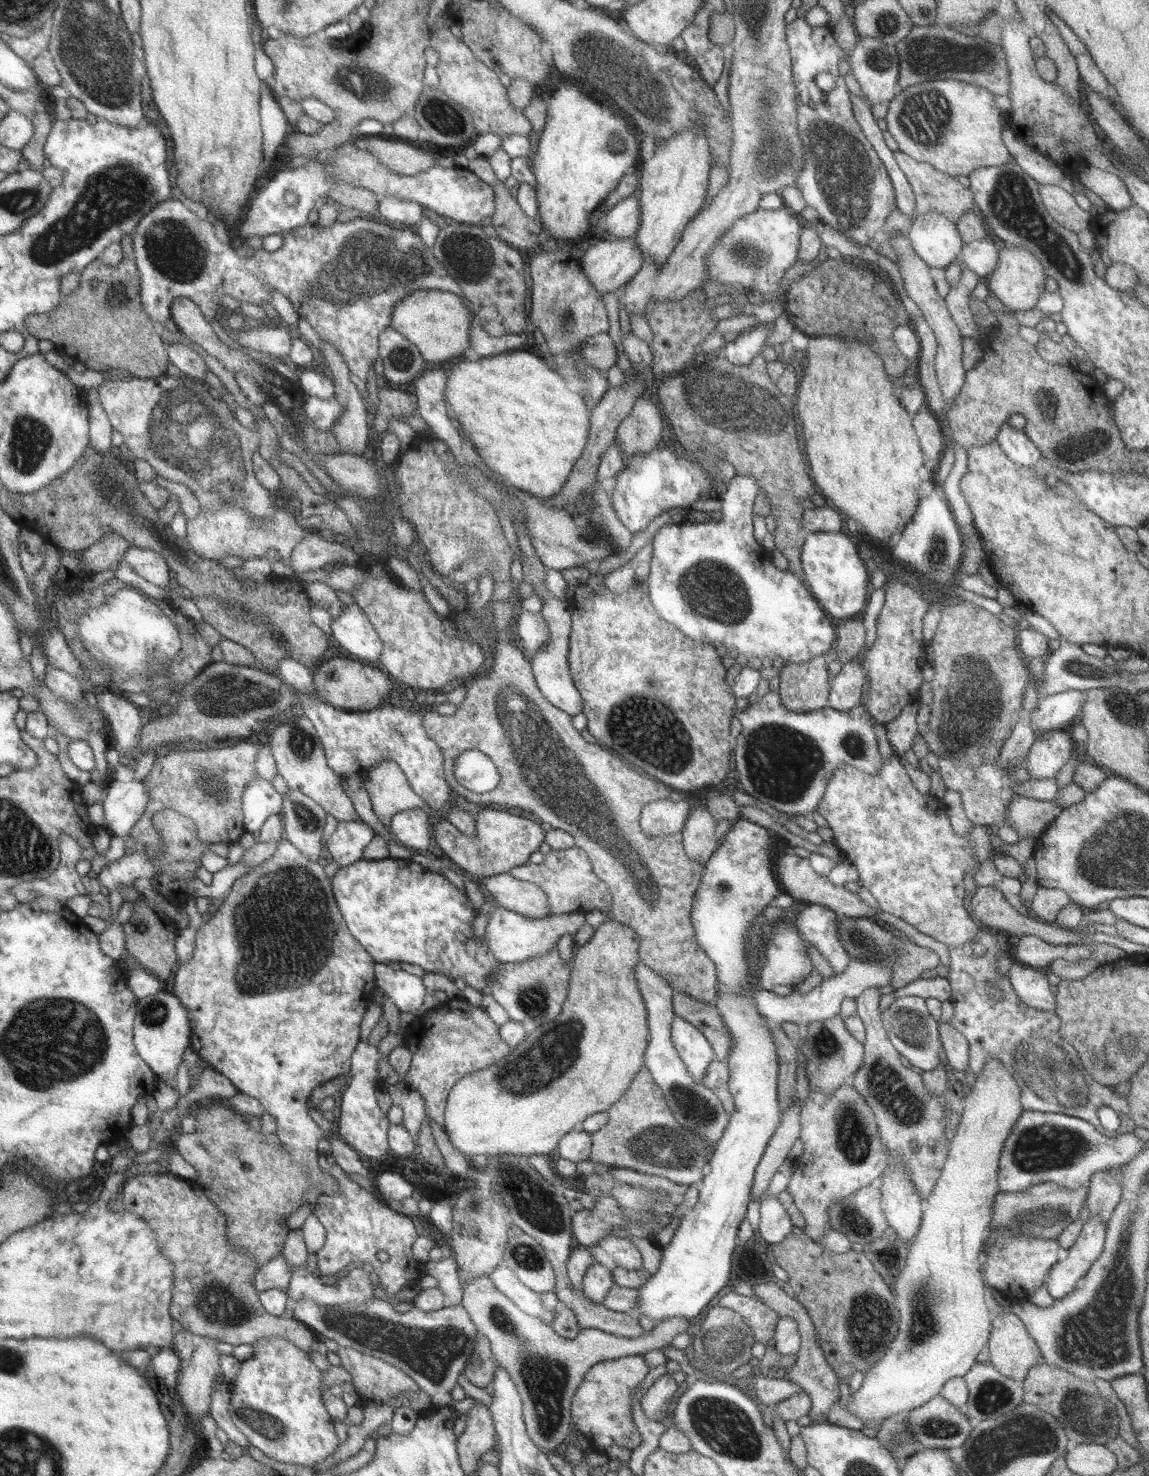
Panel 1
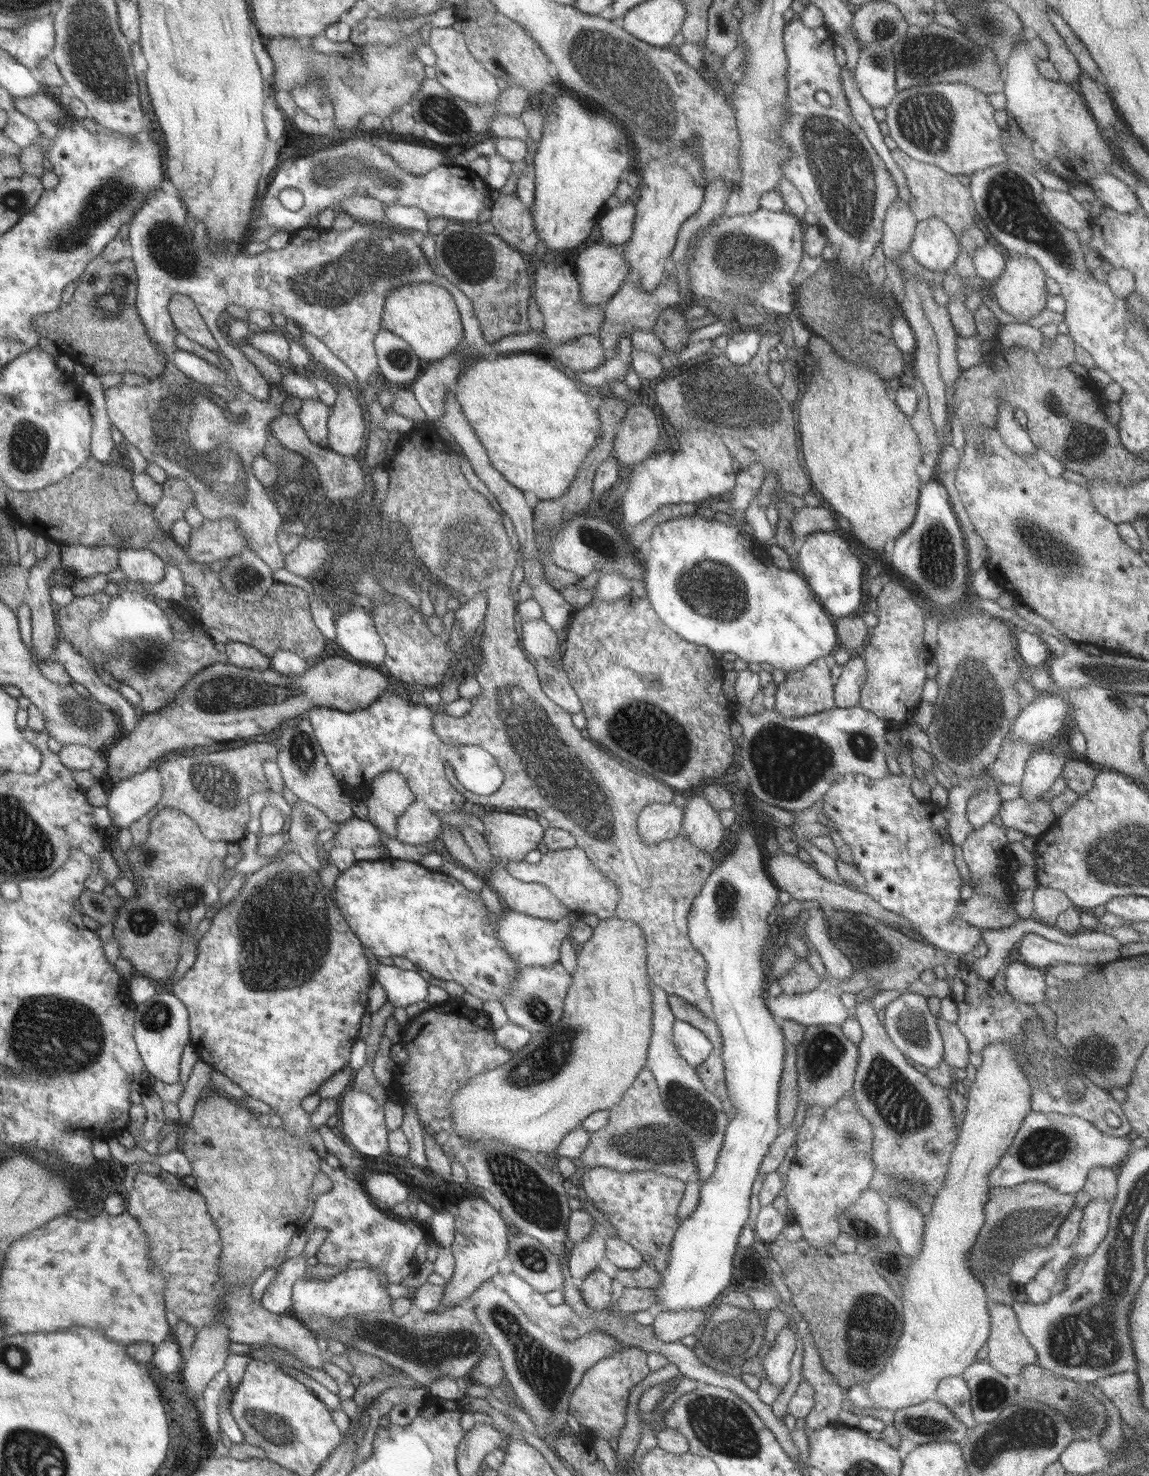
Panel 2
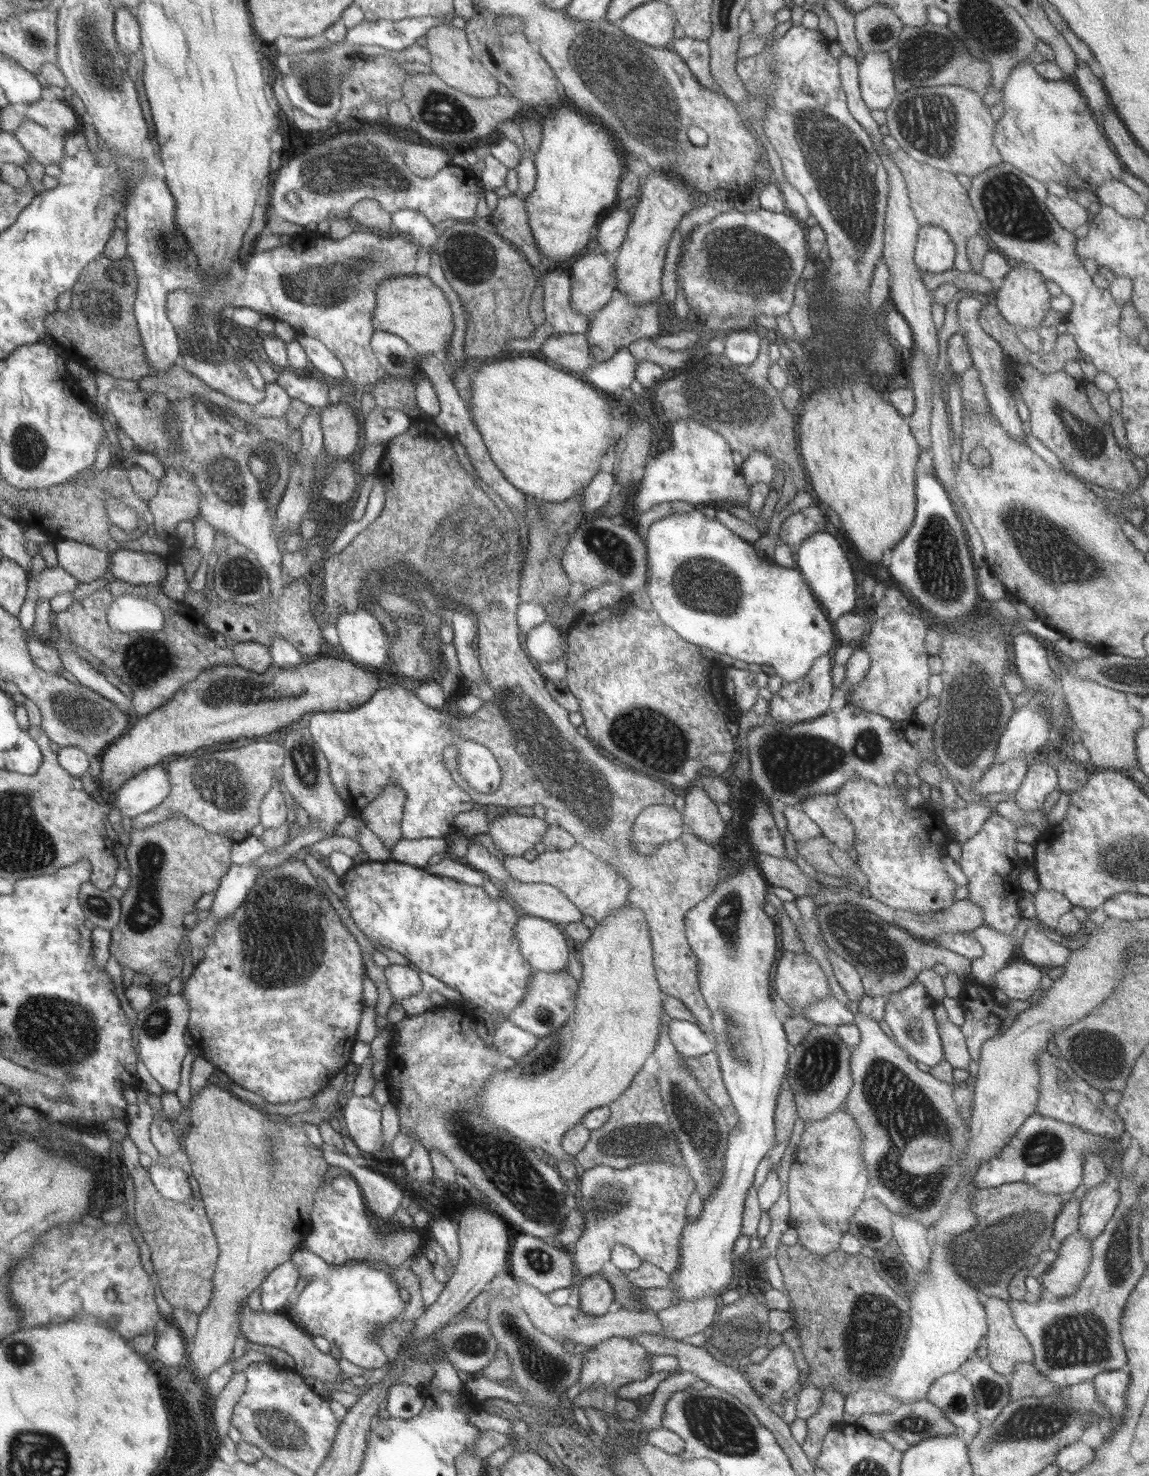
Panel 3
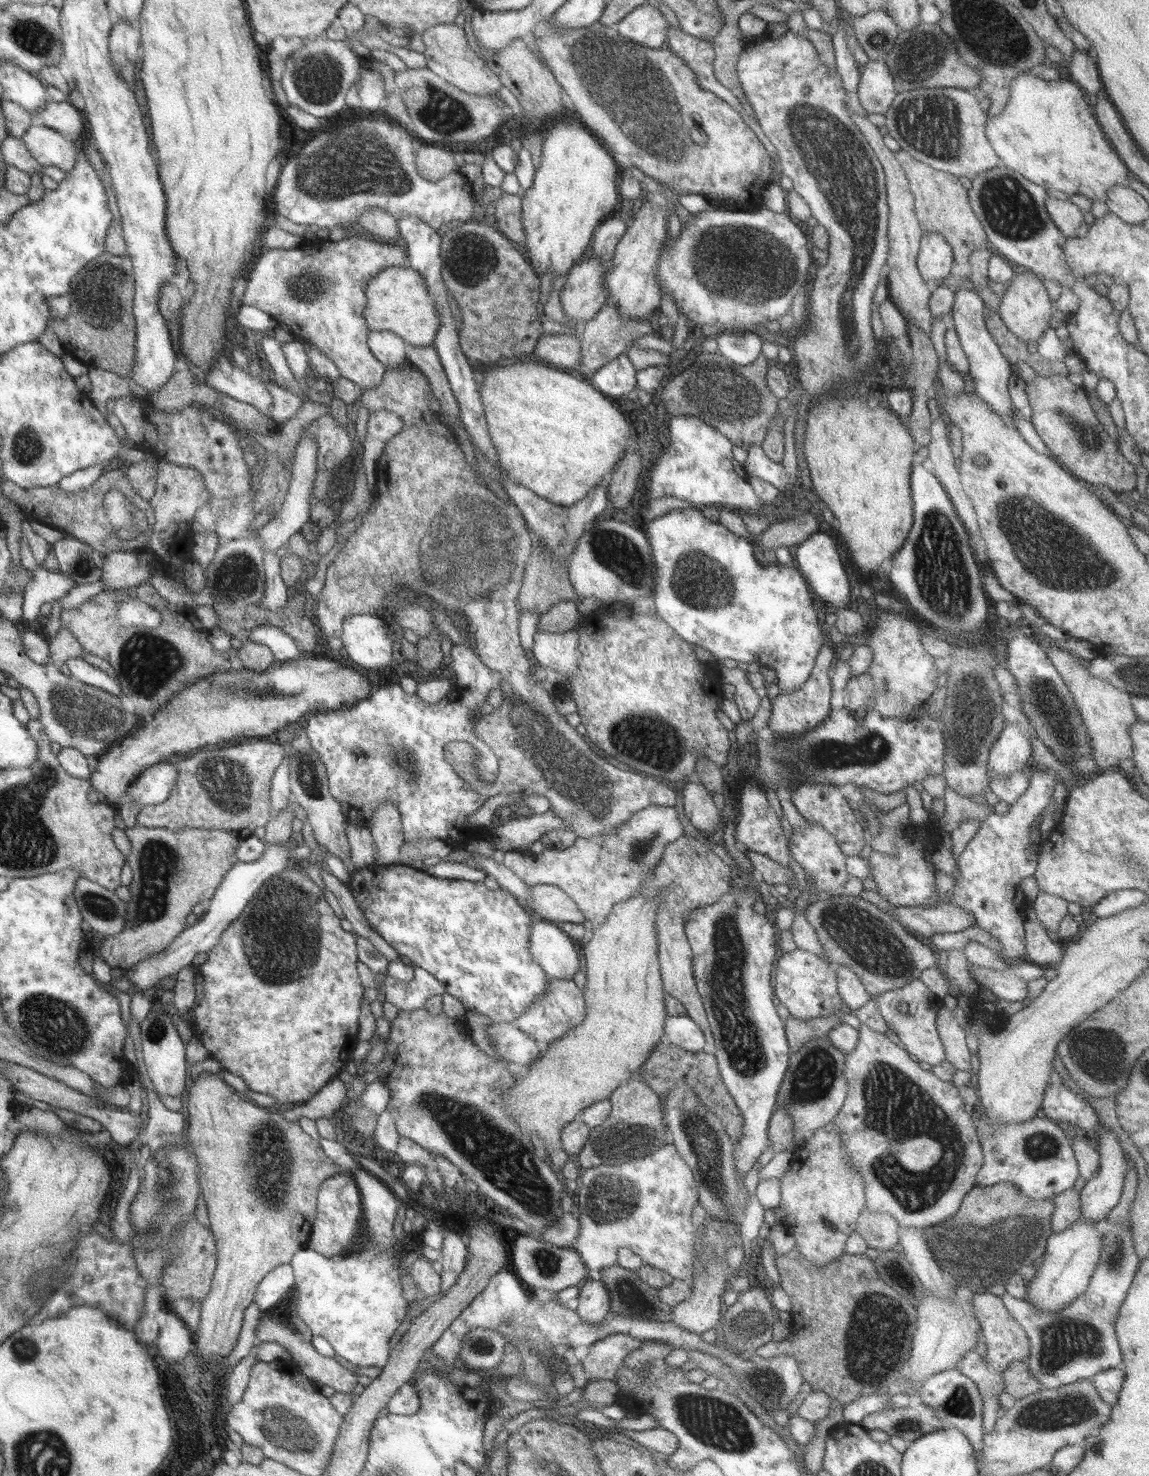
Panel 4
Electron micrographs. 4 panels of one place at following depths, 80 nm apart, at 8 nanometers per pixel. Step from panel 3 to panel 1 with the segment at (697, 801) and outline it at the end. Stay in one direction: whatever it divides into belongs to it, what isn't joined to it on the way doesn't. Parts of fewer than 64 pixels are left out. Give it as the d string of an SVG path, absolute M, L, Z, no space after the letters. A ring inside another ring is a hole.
M692 806L690 816L680 833L684 850L692 860L704 864L717 849L720 842L716 834L717 824L707 806Z

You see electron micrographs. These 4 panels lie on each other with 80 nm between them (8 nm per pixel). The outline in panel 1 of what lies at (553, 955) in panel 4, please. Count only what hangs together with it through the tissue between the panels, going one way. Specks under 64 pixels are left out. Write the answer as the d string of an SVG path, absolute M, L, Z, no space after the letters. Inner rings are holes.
M496 906L486 926L484 941L502 963L514 964L529 961L531 958L538 957L539 954L545 954L555 948L558 940L564 934L574 934L585 922L584 915L585 912L574 912L559 915L550 914L543 919L531 919L526 915L518 914L517 911Z

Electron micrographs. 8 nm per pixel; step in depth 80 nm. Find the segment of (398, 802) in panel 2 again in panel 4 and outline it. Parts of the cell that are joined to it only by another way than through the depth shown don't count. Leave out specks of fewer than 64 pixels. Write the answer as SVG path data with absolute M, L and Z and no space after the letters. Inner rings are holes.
M383 802L376 811L372 811L372 819L367 824L377 848L375 864L401 864L401 849L405 840L400 811L393 802Z

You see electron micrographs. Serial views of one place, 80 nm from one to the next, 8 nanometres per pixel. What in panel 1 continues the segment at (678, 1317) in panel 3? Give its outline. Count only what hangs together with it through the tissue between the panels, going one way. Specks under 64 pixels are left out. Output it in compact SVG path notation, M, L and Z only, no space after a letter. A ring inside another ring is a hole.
M480 1276L462 1282L461 1306L479 1334L490 1342L498 1367L506 1370L520 1393L523 1419L529 1437L542 1449L559 1452L562 1444L571 1439L571 1398L589 1369L605 1360L623 1356L644 1355L649 1350L671 1344L677 1334L688 1332L690 1320L670 1318L660 1321L651 1331L638 1338L622 1338L596 1329L582 1329L573 1339L565 1339L540 1319L528 1316L508 1296L496 1289L492 1280Z

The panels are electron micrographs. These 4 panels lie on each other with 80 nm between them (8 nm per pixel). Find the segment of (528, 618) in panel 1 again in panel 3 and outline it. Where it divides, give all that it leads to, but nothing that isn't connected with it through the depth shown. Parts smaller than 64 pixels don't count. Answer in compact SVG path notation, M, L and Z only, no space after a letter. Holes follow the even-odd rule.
M550 620L532 628L527 634L526 646L530 656L539 663L554 662L564 656L562 632Z

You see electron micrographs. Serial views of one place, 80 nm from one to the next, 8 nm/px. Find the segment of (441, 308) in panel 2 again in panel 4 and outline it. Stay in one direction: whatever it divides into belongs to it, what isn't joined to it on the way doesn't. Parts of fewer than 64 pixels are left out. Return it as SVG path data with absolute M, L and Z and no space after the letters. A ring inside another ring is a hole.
M386 268L366 284L365 319L370 331L389 331L400 336L410 346L434 346L438 330L442 328L436 301L430 295L422 275L416 269Z

